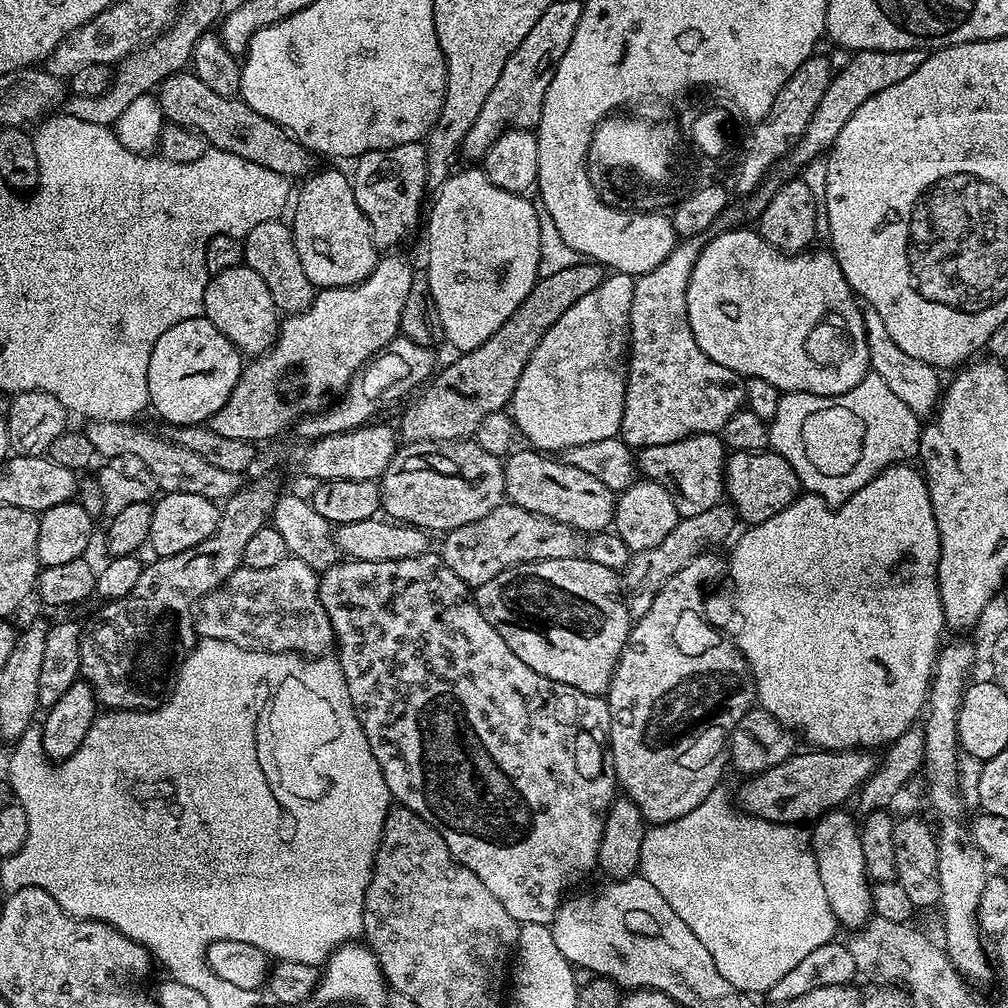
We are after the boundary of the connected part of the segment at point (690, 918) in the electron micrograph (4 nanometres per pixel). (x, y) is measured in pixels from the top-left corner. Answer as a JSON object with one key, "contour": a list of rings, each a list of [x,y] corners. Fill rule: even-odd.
{"contour":[[[721,786],[714,789],[704,799],[702,806],[694,806],[690,814],[682,814],[682,818],[674,822],[651,825],[642,838],[642,854],[638,872],[639,875],[647,878],[650,886],[654,886],[654,890],[658,890],[658,894],[662,894],[662,898],[666,898],[666,902],[670,902],[670,910],[674,910],[674,914],[678,914],[678,918],[686,922],[691,939],[699,947],[705,948],[710,958],[714,958],[714,966],[718,966],[718,974],[722,974],[722,978],[726,978],[730,986],[734,986],[745,994],[757,994],[756,992],[767,994],[779,980],[786,978],[786,974],[790,974],[790,970],[794,970],[794,966],[798,966],[798,962],[802,962],[802,958],[818,950],[818,946],[833,943],[837,939],[838,925],[834,910],[830,910],[830,898],[826,898],[826,890],[822,887],[822,878],[818,874],[818,862],[814,862],[809,829],[798,824],[775,824],[762,819],[761,816],[750,816],[740,811],[733,797],[732,800],[728,797],[726,788]]]}

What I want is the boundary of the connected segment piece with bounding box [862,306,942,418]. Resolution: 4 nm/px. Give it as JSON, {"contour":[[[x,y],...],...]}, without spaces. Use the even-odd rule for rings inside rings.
{"contour":[[[871,306],[863,309],[863,320],[865,330],[866,346],[870,350],[869,369],[890,386],[890,391],[896,395],[905,406],[910,406],[914,414],[921,418],[928,418],[935,413],[942,395],[942,380],[940,384],[941,373],[926,362],[918,362],[918,358],[910,358],[894,343],[894,338],[890,338],[882,318]]]}

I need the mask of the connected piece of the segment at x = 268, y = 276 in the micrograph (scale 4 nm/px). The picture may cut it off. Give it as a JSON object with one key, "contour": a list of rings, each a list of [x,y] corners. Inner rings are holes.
{"contour":[[[283,219],[261,222],[254,226],[242,238],[244,242],[244,264],[266,282],[270,290],[270,298],[274,298],[274,306],[281,313],[304,312],[311,304],[317,288],[306,278],[306,270],[302,270],[302,261],[298,259],[298,246],[294,246],[294,234],[291,227]]]}

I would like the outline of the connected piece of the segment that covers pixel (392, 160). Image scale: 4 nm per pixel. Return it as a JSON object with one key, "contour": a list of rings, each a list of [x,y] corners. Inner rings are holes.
{"contour":[[[417,142],[374,150],[359,157],[355,164],[356,169],[350,172],[354,202],[358,202],[358,210],[362,210],[362,214],[366,214],[366,222],[370,222],[374,246],[378,250],[399,249],[396,247],[422,220],[422,209],[426,204],[424,188],[429,187],[427,147]]]}

